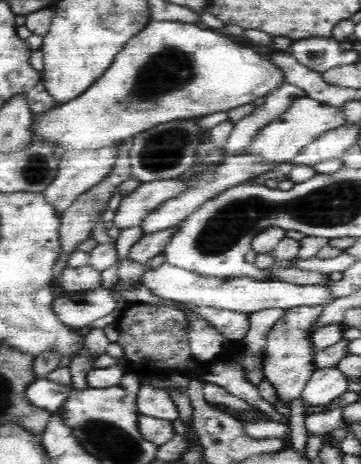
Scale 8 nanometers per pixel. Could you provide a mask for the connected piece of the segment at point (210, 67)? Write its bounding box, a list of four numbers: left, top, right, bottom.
[31,21,286,151]

